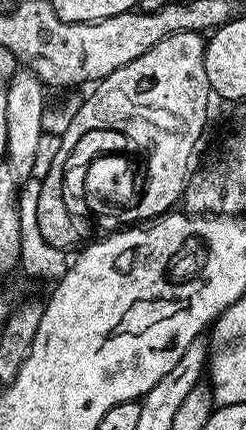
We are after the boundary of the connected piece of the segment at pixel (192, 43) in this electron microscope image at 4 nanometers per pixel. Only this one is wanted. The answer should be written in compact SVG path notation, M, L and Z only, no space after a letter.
M203 33L172 34L156 42L148 54L140 54L140 58L128 62L128 66L120 66L120 70L108 74L108 78L97 81L95 92L83 99L71 125L60 136L58 149L46 168L42 189L33 201L44 241L62 236L62 206L68 202L68 196L62 193L62 175L66 172L66 163L75 155L70 144L74 144L74 140L85 141L89 132L105 134L109 128L122 128L122 132L130 132L130 136L142 136L138 144L150 152L150 173L144 177L146 189L137 197L142 204L142 222L169 213L181 201L192 171L190 155L206 128L206 111L212 101L208 74L204 70L205 53Z

